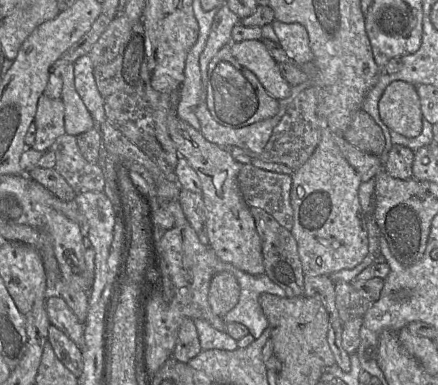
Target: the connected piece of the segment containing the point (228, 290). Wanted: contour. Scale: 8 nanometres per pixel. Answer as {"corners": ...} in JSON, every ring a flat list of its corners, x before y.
{"corners":[[227,271,214,275,210,283,208,301,213,313,223,318,238,303,240,286,236,277]]}

